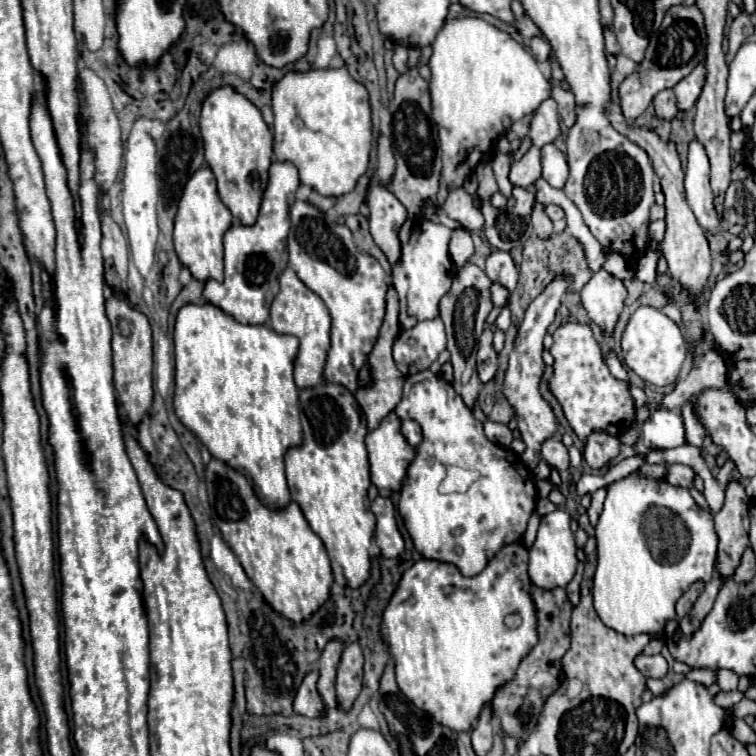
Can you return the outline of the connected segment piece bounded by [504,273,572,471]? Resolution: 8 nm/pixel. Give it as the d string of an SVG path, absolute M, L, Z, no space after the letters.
M562 273L558 275L550 285L546 285L546 289L530 303L530 307L526 309L524 321L518 329L518 337L514 341L514 351L510 353L510 363L508 363L508 371L506 371L506 379L504 379L504 395L510 401L510 405L516 409L516 421L518 421L518 429L522 433L522 441L526 443L526 451L520 455L522 463L534 471L540 457L540 445L542 441L546 441L548 437L554 435L556 431L556 419L554 413L550 409L550 405L540 397L538 391L538 381L540 375L544 371L544 361L542 361L542 339L548 331L548 325L554 321L554 315L560 307L560 299L566 293L566 289L570 287L572 279Z

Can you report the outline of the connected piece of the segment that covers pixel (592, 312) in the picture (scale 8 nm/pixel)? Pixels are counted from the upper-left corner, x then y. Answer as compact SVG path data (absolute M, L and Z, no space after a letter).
M600 269L582 287L580 297L590 319L596 325L600 325L606 333L612 333L626 299L624 283L614 275L610 275L608 271Z

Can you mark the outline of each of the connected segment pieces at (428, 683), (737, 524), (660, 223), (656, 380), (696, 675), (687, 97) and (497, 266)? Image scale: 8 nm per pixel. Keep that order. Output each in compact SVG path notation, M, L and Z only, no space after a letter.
M522 543L506 545L476 577L462 577L450 563L422 559L402 575L382 613L380 635L394 657L400 691L418 709L424 709L452 731L468 731L472 727L482 705L494 697L494 691L508 681L508 677L512 677L520 657L536 645L536 613L528 597L530 579L526 569L528 549Z
M730 481L726 487L724 507L714 515L714 525L718 533L718 561L716 569L726 579L734 573L744 549L748 547L748 503L750 497L742 481Z
M664 220L653 221L649 225L649 238L660 243L665 235L666 223Z
M638 307L630 317L626 331L622 335L622 357L624 363L646 383L656 387L674 385L680 377L682 363L688 353L688 343L684 341L680 327L668 319L662 311L654 307Z
M708 669L690 671L686 677L692 679L692 681L696 681L696 683L702 683L702 685L706 685L706 687L708 687L708 683L716 683L716 679L718 679L716 673L714 673L714 671L708 671Z
M700 63L688 77L684 77L684 81L680 81L674 87L680 111L690 111L694 107L702 87L704 87L704 77L706 77L706 69L704 69L704 63Z
M494 251L486 259L486 269L484 271L492 279L492 283L504 285L510 293L516 289L518 271L514 267L514 261L512 261L510 253L506 253L506 251Z

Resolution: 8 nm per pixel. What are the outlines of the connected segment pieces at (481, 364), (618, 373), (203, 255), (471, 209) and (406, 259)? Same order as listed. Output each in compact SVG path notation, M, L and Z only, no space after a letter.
M484 329L480 341L478 341L478 377L482 383L488 383L494 379L498 371L498 361L496 361L496 351L492 347L492 329Z
M610 351L610 353L606 355L606 365L608 365L610 373L612 373L616 379L624 379L624 381L628 381L628 373L626 373L626 369L622 367L622 363L620 363L620 359L616 357L614 351Z
M200 167L190 181L184 187L180 205L178 205L178 215L176 215L176 225L174 225L174 247L180 263L188 267L194 279L198 281L208 281L224 279L224 261L222 261L222 237L226 229L234 223L232 213L228 207L220 201L218 191L216 191L216 179L210 167Z
M448 187L448 199L442 205L442 211L450 219L460 221L466 231L478 231L484 225L482 211L476 207L474 197L462 187Z
M426 219L414 223L410 241L402 245L400 259L392 265L392 287L400 299L400 325L410 329L418 321L436 319L440 315L440 299L448 293L454 279L454 265L448 253L452 231L444 225L436 225Z

